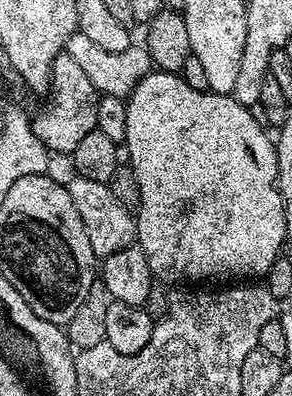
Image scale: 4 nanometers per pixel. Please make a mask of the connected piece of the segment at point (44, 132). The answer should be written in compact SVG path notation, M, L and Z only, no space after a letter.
M66 51L59 53L51 65L51 86L49 88L51 106L41 110L37 115L34 114L31 123L37 139L52 154L70 155L77 147L77 143L81 143L81 139L85 139L89 131L96 129L100 96L93 87L93 83L85 75L85 71L81 71L81 66Z

